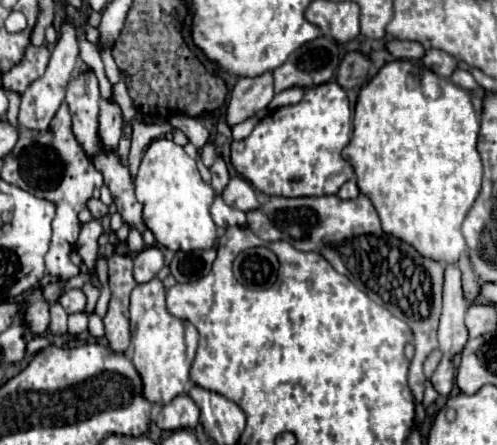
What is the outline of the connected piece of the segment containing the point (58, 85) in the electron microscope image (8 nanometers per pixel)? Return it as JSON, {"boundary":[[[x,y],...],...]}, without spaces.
{"boundary":[[[67,16],[61,22],[59,28],[59,38],[55,42],[49,66],[45,70],[45,74],[41,78],[37,78],[33,84],[29,84],[29,88],[25,90],[25,96],[21,98],[21,110],[19,110],[19,124],[31,130],[45,130],[49,126],[49,122],[53,120],[53,116],[57,114],[63,96],[65,96],[65,80],[69,80],[71,72],[75,70],[79,58],[79,42],[77,42],[77,28],[73,24],[73,20],[69,20]]]}

